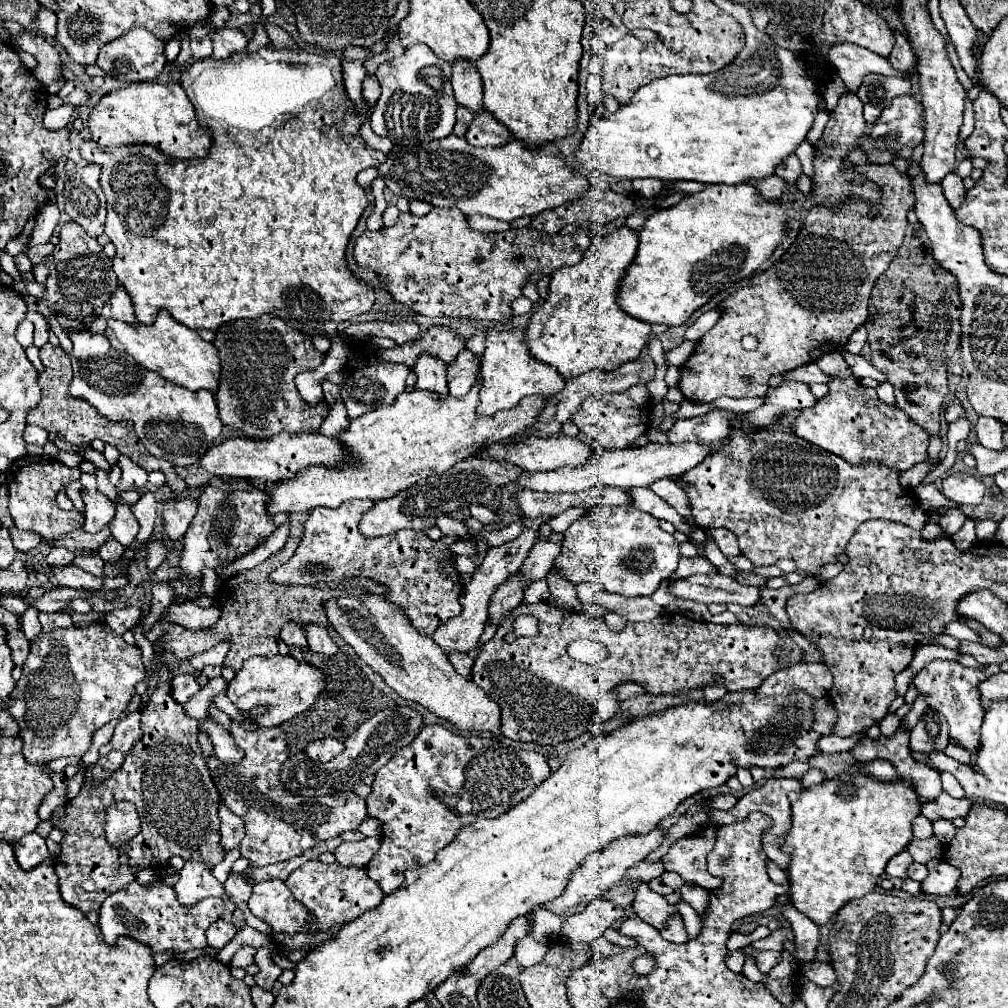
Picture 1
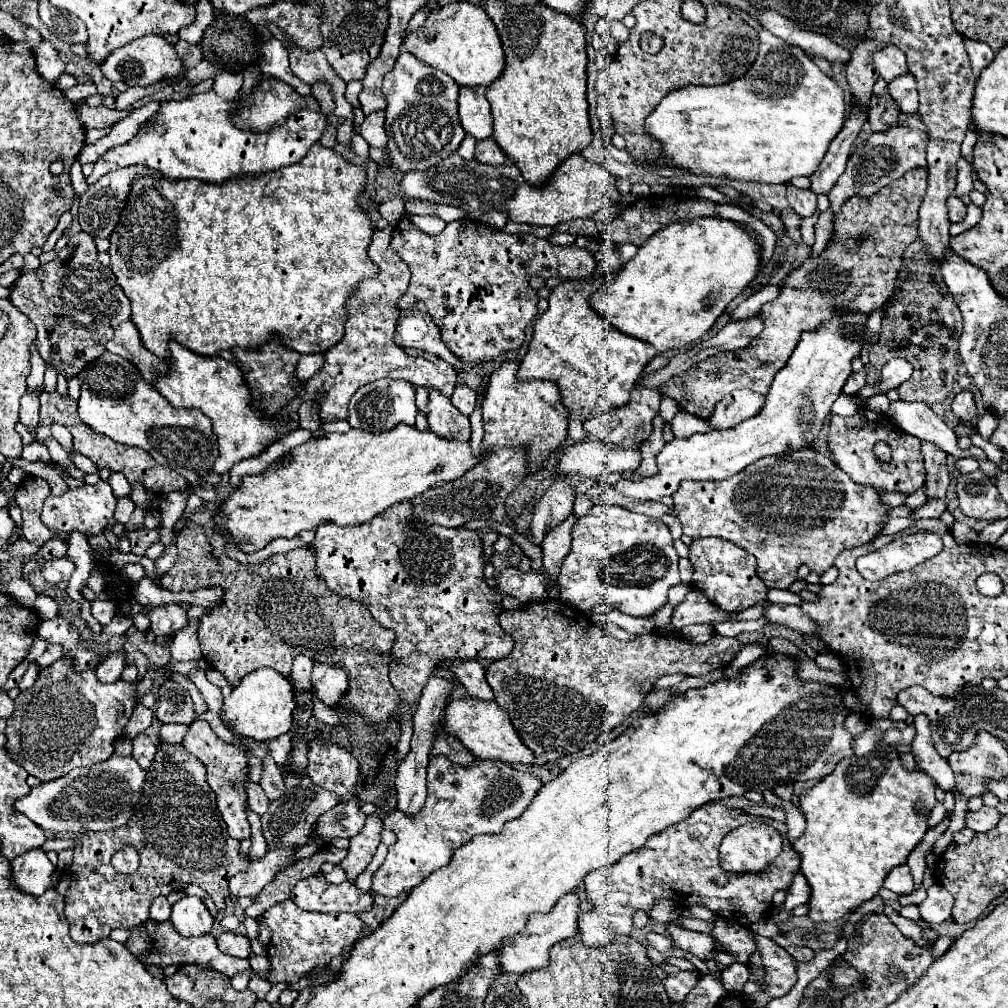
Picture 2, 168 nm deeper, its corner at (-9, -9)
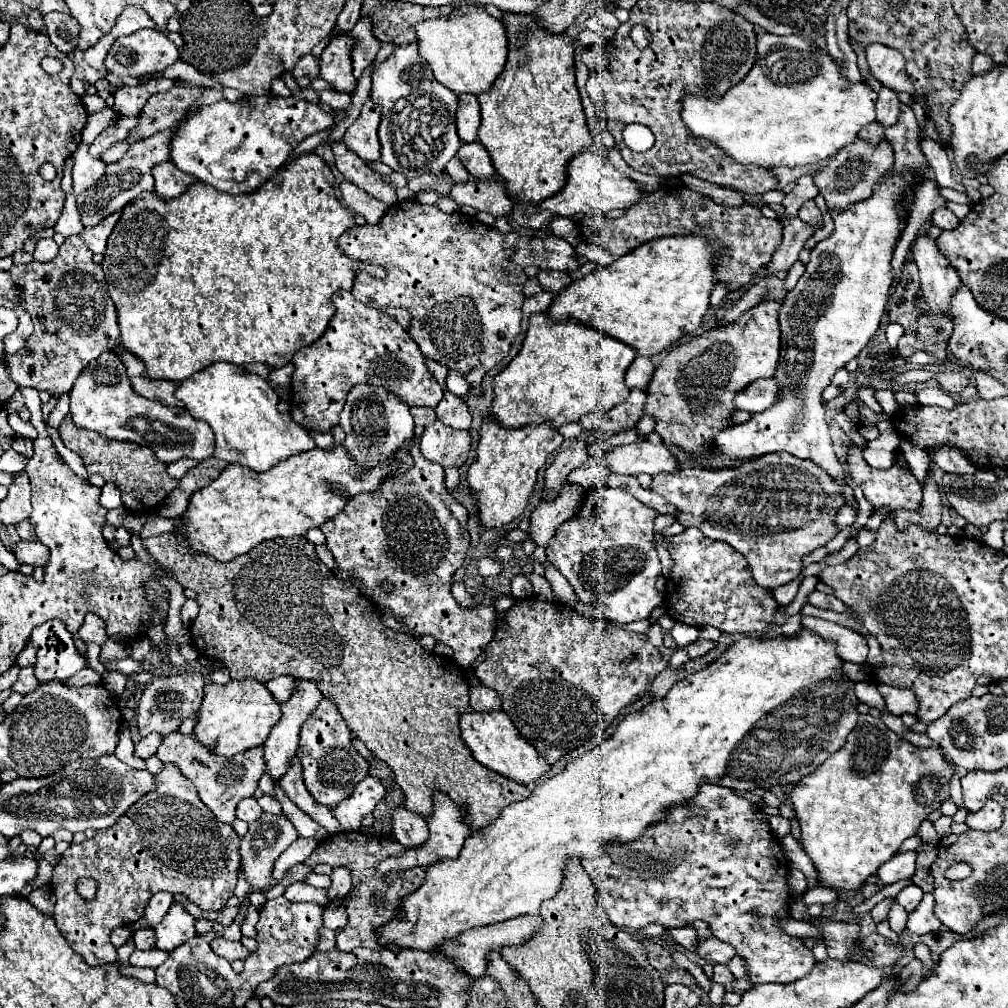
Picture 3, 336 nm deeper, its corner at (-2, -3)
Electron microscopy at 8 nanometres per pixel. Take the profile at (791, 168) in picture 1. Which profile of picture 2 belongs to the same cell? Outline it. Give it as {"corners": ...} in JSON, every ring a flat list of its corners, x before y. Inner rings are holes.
{"corners":[[787,184,787,202,799,216,811,216,817,210,817,196,811,188,795,188]]}

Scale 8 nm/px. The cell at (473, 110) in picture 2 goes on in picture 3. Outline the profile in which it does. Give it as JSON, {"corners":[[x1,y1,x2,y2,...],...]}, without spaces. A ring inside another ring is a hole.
{"corners":[[462,94,458,98,456,112,456,128,462,142,478,142,478,126,480,126,480,106,472,94]]}

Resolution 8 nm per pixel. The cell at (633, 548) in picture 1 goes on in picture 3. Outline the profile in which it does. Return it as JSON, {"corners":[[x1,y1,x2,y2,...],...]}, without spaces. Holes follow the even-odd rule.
{"corners":[[602,488,590,494,582,508,566,520,554,534,552,542,546,546,548,562,562,572,562,576,572,584,580,602,592,604,606,620,614,624,628,624,636,620,644,620,650,612,662,606,662,596,656,590,656,578,660,574,660,560,654,548,654,518,656,510,644,506,632,494,620,488]]}

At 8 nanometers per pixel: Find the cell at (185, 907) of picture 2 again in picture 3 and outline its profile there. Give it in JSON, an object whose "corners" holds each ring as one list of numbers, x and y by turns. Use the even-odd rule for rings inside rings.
{"corners":[[174,904,172,910,166,914,166,918,154,926,154,932,156,932,154,948,172,952,176,946,194,938,196,936,194,922,196,922,194,916,188,914,182,904]]}

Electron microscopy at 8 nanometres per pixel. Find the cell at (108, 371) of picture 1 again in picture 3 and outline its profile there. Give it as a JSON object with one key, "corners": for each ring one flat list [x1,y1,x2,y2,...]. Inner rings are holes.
{"corners":[[104,352,96,358,74,382,70,390,70,414,76,426,100,432,114,440,130,440,140,446,150,446,162,462,180,458,206,460,214,452,214,434,204,420,196,420,188,410,170,408,156,400,138,396,126,376,126,366,114,352]]}

